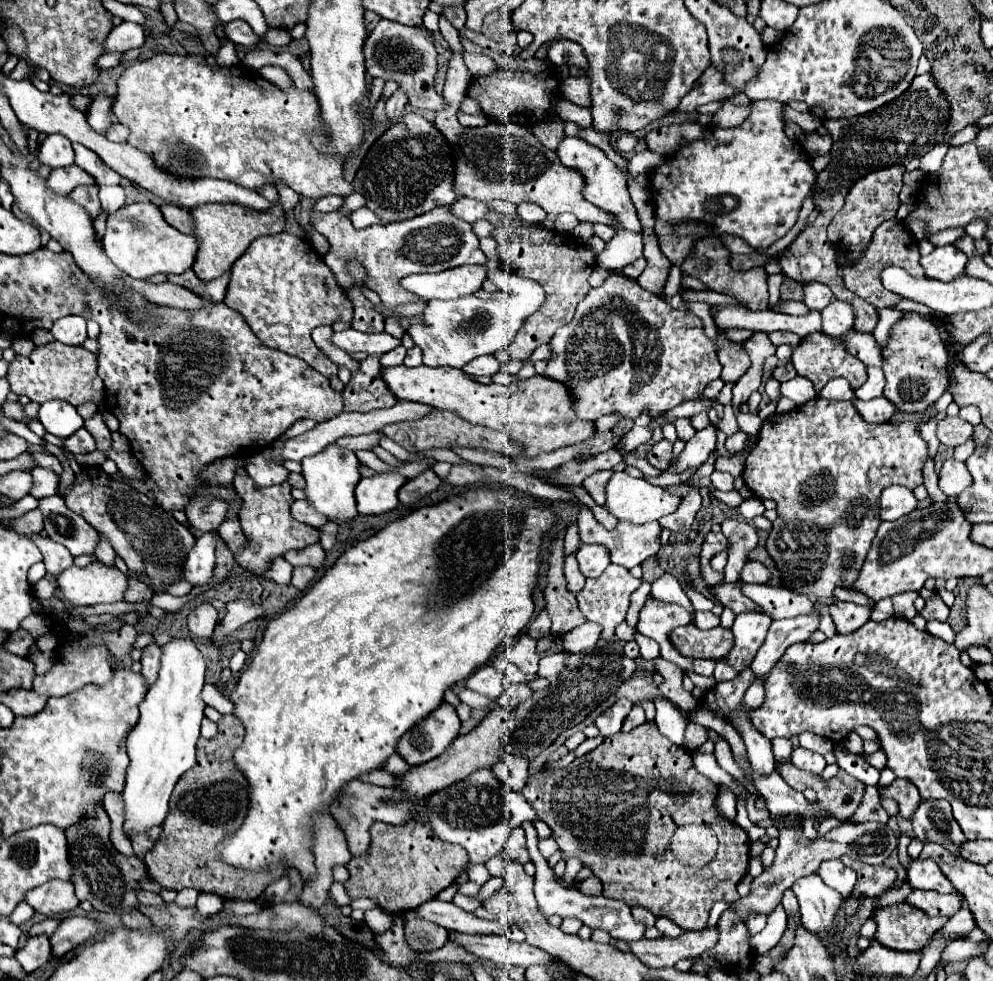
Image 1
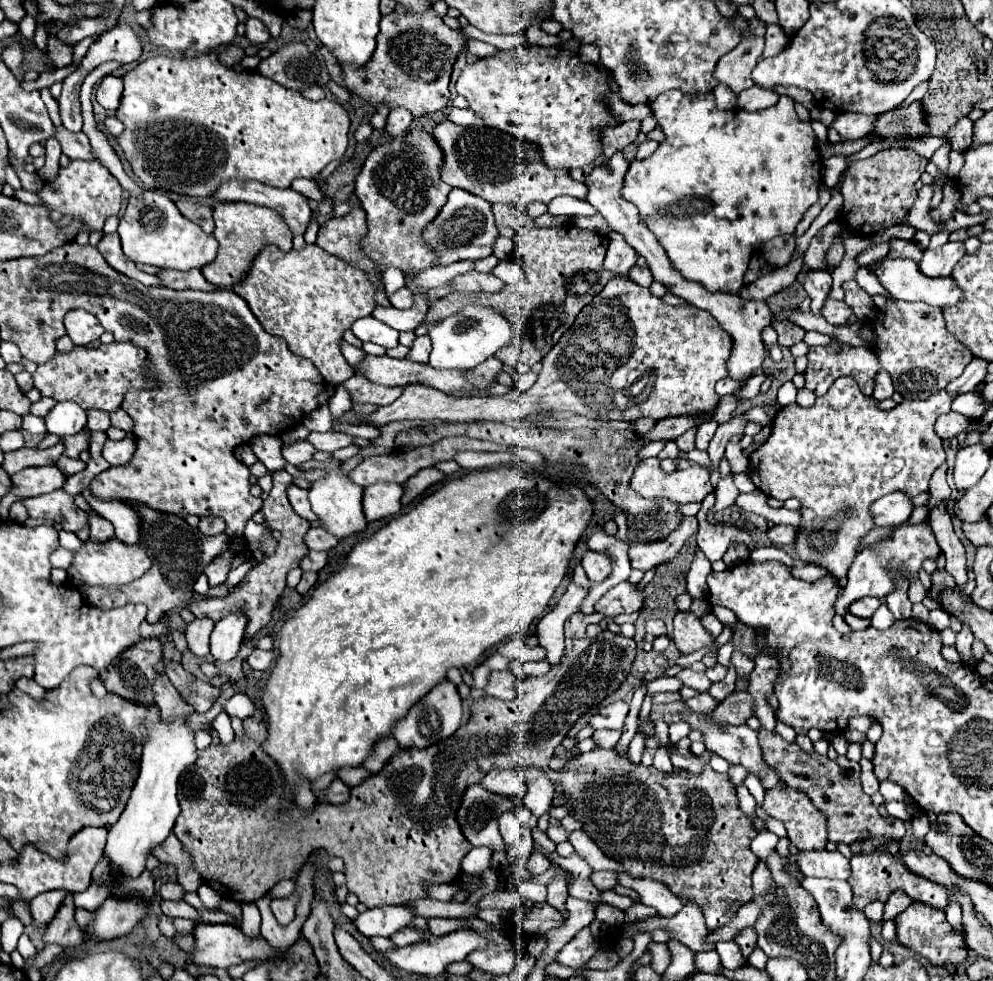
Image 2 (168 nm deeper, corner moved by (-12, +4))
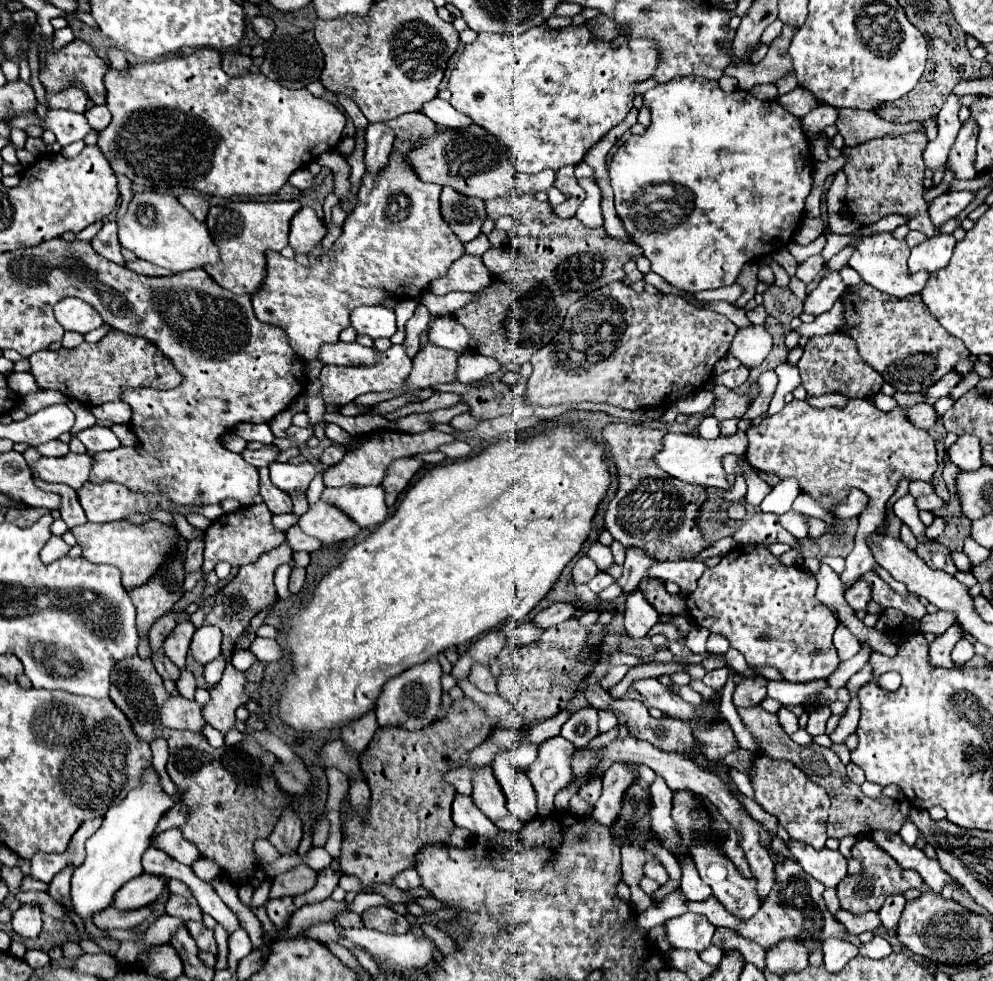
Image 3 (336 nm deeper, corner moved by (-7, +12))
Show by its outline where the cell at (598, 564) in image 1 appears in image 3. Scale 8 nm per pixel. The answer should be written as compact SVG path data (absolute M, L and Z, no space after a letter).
M587 556L579 558L573 566L573 584L587 584L599 570L595 568L595 562L591 562Z

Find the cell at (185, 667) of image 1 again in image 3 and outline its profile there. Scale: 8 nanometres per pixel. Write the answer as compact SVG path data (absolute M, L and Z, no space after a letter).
M147 772L143 776L143 784L131 790L119 806L105 814L103 826L87 840L85 862L75 868L71 876L71 910L81 920L91 920L97 912L105 910L113 902L117 890L143 872L141 856L151 844L151 834L159 818L173 804L175 800L161 788L159 776L155 772Z

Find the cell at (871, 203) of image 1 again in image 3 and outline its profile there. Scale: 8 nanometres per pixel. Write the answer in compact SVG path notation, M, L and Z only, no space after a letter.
M909 132L903 136L873 138L859 146L847 148L847 164L843 168L849 184L845 196L847 214L861 226L871 226L889 214L905 214L909 216L911 230L919 230L925 236L937 234L923 200L923 150L927 142L929 140L925 132Z

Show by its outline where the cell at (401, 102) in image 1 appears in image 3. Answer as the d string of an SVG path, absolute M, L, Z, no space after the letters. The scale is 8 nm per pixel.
M383 122L371 124L365 132L365 170L367 174L375 176L377 172L381 172L387 162L389 162L389 154L391 154L391 146L393 146L393 132L389 126L385 126Z

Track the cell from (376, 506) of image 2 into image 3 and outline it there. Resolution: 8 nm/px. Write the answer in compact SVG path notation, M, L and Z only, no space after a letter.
M381 486L323 488L321 500L343 510L361 528L379 526L387 516L385 492Z

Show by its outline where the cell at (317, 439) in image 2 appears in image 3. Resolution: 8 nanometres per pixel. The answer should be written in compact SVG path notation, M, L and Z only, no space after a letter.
M289 426L287 430L285 430L285 434L293 440L293 442L297 442L297 444L305 444L311 436L313 436L313 430L311 428L299 428L299 426Z

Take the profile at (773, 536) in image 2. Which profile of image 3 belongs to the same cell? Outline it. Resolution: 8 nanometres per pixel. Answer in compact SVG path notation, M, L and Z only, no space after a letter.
M789 510L787 514L783 514L781 516L781 526L785 528L785 530L789 530L795 538L805 538L807 536L807 532L809 532L809 526L807 526L807 520L805 520L805 516L803 514L799 514L799 512L795 512L795 510Z

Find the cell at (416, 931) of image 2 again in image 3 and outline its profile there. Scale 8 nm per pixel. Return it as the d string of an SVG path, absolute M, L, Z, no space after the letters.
M375 906L375 908L367 908L361 914L363 926L365 928L373 928L385 934L405 934L409 930L409 922L405 920L405 916L393 912L387 906Z

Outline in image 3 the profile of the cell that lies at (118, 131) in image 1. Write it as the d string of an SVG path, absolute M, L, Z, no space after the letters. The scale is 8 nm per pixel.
M91 106L85 110L85 116L95 130L103 130L111 122L111 112L105 106Z

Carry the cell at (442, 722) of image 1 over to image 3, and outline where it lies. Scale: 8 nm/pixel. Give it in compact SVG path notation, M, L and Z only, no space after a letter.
M427 660L409 668L407 672L391 678L377 700L379 726L403 726L407 730L419 730L437 718L441 704L441 666L435 660Z

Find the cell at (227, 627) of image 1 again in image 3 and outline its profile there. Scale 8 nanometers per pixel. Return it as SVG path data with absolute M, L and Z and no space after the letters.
M201 626L195 630L193 640L191 640L191 654L195 662L199 664L209 664L221 654L221 630L217 626Z

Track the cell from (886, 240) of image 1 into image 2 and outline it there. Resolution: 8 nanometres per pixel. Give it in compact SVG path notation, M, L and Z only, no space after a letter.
M892 238L892 240L888 240L888 246L890 246L890 252L886 254L886 258L888 256L892 256L892 258L910 258L914 262L922 260L922 250L916 246L914 240Z

